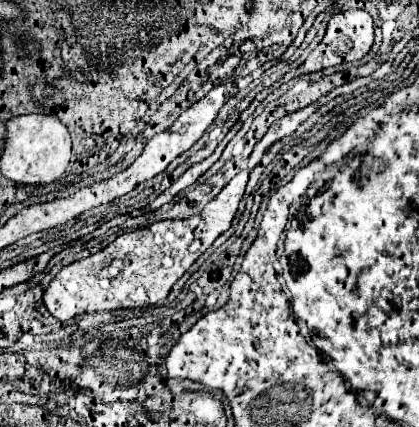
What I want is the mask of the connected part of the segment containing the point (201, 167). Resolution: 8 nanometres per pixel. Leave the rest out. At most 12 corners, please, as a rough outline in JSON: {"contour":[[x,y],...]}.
{"contour":[[228,137],[216,147],[208,159],[192,165],[178,183],[194,181],[218,161]]}

